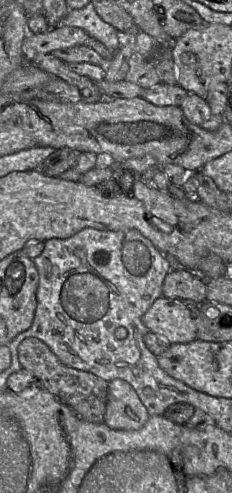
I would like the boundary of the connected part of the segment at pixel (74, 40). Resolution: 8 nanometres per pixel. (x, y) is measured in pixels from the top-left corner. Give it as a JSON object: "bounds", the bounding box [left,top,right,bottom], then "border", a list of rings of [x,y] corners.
{"bounds":[22,26,89,62],"border":[[[56,26],[45,33],[27,33],[22,42],[22,54],[31,62],[37,54],[49,54],[59,49],[82,46],[89,35],[77,27]]]}

